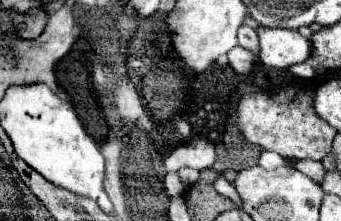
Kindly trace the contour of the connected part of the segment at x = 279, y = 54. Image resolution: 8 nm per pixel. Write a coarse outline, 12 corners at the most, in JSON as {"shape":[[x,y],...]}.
{"shape":[[260,26],[260,60],[288,68],[308,60],[310,40],[298,30]]}

